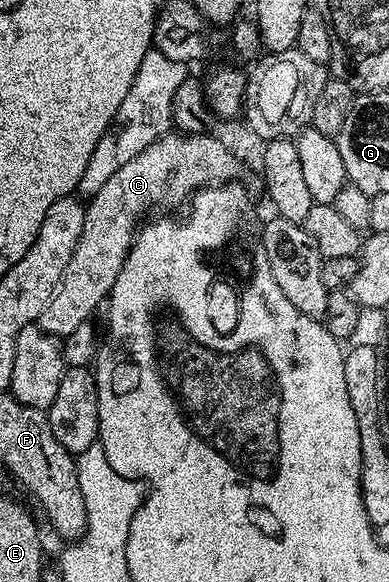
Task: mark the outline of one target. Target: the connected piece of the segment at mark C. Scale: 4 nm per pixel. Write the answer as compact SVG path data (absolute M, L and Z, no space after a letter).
M211 133L162 135L149 145L149 149L137 153L133 161L121 165L121 169L105 181L105 186L90 196L86 204L85 229L81 229L77 249L69 265L65 265L61 281L39 314L37 325L40 330L64 339L78 325L88 322L99 306L104 306L117 281L117 273L121 273L121 265L125 265L127 250L135 241L137 228L146 211L154 207L179 207L183 202L184 206L195 192L232 182L238 176L235 175L239 171L238 157L213 136Z

